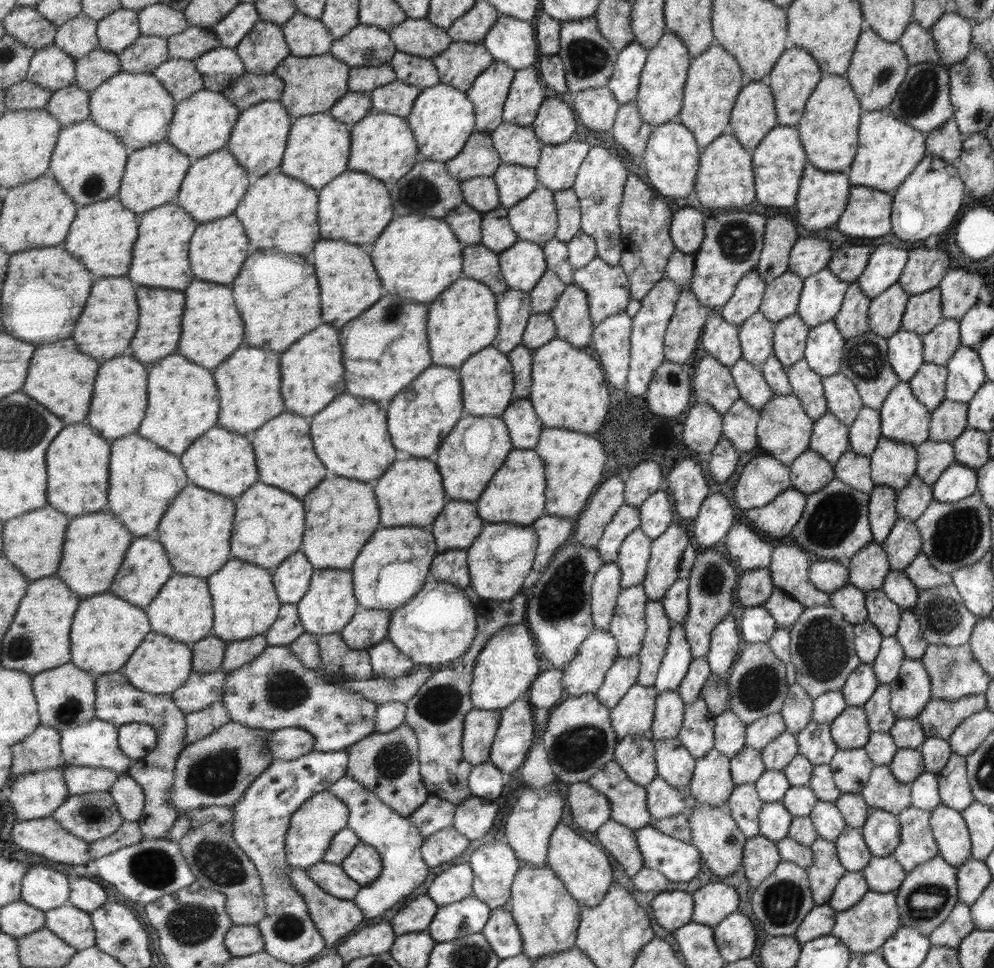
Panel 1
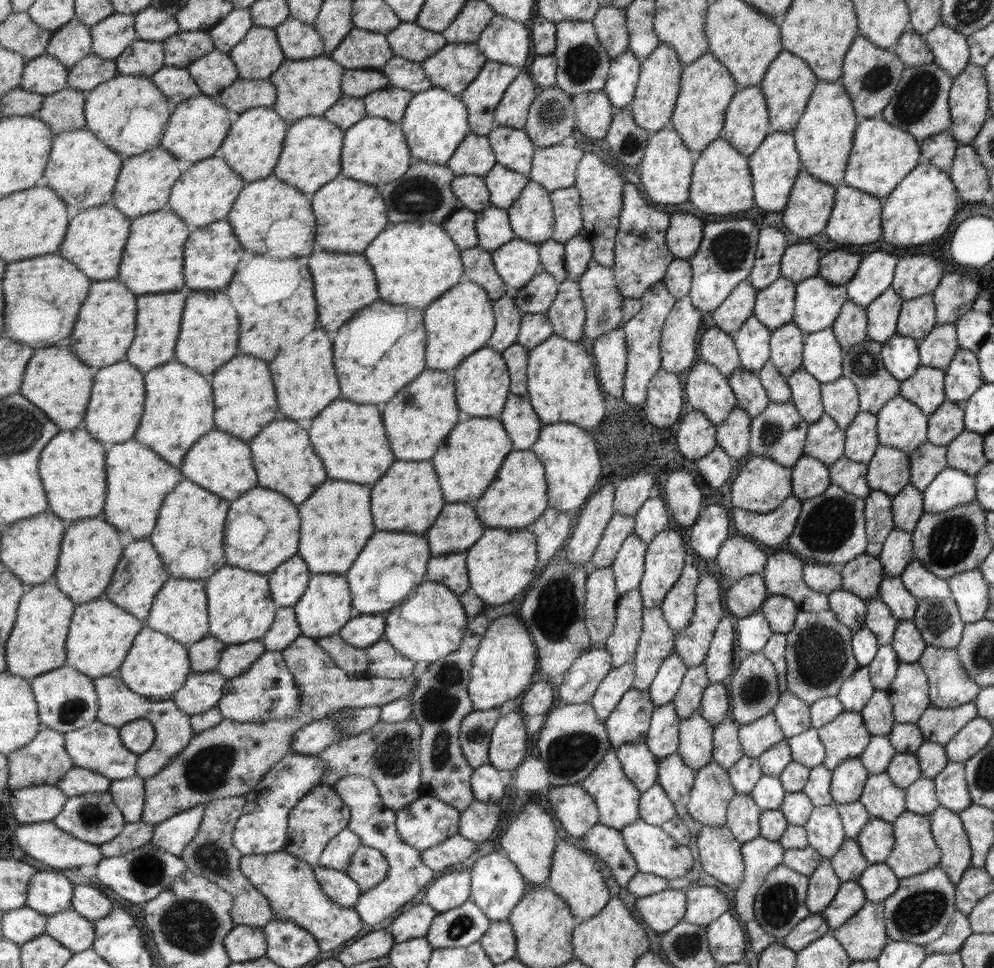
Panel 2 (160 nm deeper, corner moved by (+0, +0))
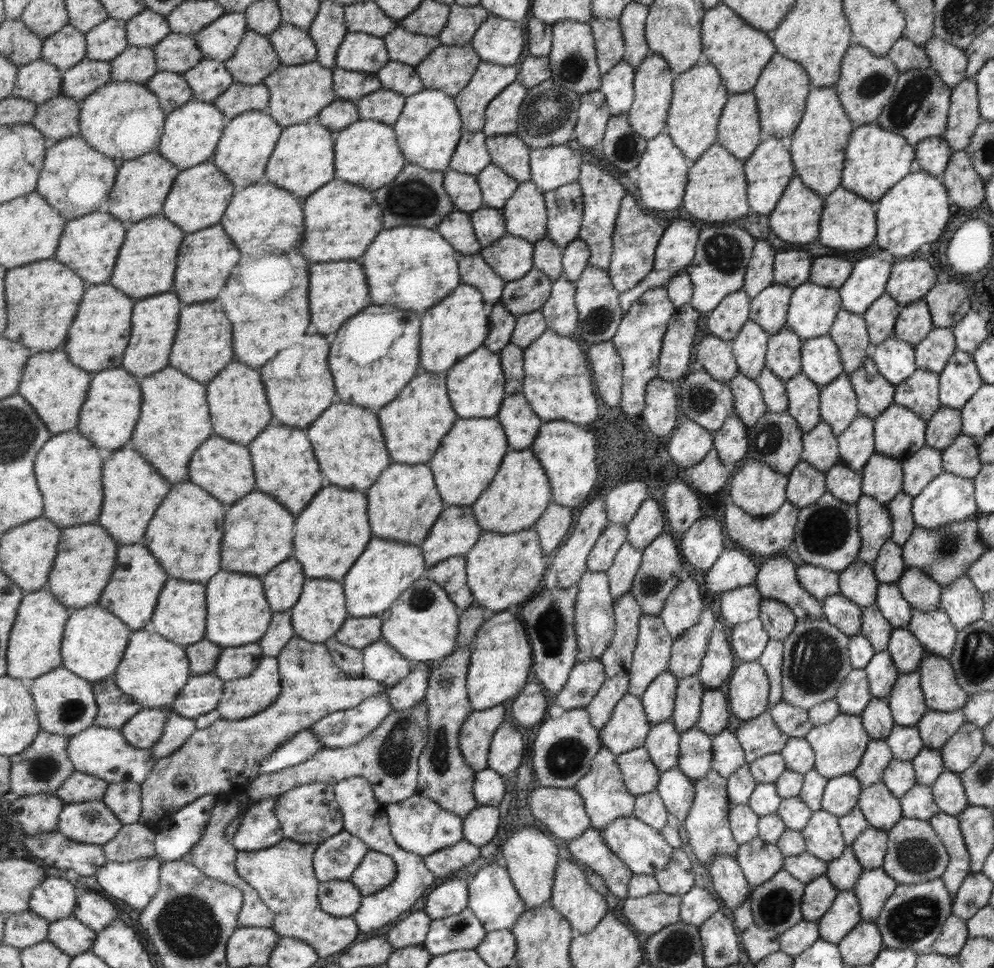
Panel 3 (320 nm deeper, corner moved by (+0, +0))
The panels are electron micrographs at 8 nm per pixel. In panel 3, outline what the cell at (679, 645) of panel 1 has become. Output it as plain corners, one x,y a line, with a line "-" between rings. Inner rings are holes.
667,670
649,685
642,696
644,709
652,726
671,720
676,709
677,689
680,685
677,675

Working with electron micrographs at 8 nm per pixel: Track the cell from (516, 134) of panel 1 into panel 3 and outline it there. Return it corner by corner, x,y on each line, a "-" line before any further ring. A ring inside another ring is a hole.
516,133
487,136
492,164
500,166
520,183
532,180
530,153
532,148

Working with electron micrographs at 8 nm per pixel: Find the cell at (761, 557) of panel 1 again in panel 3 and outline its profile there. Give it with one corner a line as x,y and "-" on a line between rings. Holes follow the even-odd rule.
734,545
724,550
713,568
705,575
705,586
710,592
724,593
741,586
753,585
757,568
753,560
737,552

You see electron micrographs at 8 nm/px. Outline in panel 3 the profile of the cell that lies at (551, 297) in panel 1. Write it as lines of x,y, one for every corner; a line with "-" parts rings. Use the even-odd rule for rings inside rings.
533,267
527,276
508,281
500,300
516,316
539,311
551,296
553,283
548,274

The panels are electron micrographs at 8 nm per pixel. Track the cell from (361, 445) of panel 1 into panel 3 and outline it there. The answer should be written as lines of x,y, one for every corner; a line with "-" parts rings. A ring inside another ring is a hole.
333,404
329,410
325,410
325,414
321,414
317,422
313,422
309,428
309,438
317,450
317,460
321,462
321,470
329,482
349,490
367,494
375,480
391,464
377,414
361,406

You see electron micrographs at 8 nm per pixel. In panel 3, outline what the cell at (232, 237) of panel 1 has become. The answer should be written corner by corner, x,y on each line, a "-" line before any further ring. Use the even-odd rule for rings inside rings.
221,223
195,233
186,233
179,254
179,266
175,278
177,286
173,286
173,292
187,304
215,300
221,294
239,260
241,260
241,252

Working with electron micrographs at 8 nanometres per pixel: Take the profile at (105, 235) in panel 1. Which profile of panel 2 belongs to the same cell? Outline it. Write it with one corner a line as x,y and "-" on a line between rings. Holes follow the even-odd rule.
101,205
80,210
80,213
70,222
59,254
77,264
82,272
93,280
113,280
119,276
119,266
121,266
121,258
124,257
123,250
131,234
132,222
133,219
115,205
114,207

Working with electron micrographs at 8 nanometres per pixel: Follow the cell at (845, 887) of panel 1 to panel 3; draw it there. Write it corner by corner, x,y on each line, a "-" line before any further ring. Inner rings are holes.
852,890
838,892
829,909
815,922
819,939
837,945
860,921
859,905

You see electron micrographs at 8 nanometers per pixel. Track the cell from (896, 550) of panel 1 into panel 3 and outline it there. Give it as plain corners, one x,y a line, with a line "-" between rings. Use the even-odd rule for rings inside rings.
890,540
880,547
871,567
878,583
895,583
906,568
901,549

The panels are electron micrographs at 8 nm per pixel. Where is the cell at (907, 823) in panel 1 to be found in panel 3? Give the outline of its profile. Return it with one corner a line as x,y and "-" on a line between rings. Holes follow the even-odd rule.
901,817
888,831
882,870
896,885
913,885
940,878
947,867
948,854
928,821

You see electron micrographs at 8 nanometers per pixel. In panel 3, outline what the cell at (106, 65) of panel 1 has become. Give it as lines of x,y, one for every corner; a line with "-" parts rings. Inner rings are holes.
85,57
79,65
72,66
64,74
63,93
82,102
112,80
112,63

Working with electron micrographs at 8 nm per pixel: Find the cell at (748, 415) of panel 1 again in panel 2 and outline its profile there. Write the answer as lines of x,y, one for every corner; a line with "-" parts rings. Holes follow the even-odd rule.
738,407
718,426
717,441
725,448
725,453
738,461
747,454
747,438
749,438
749,414

